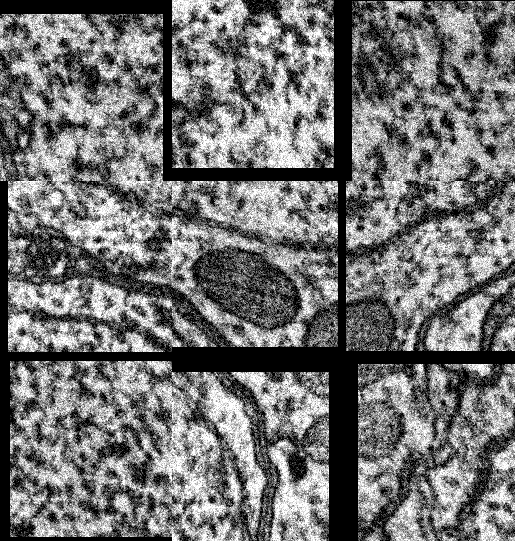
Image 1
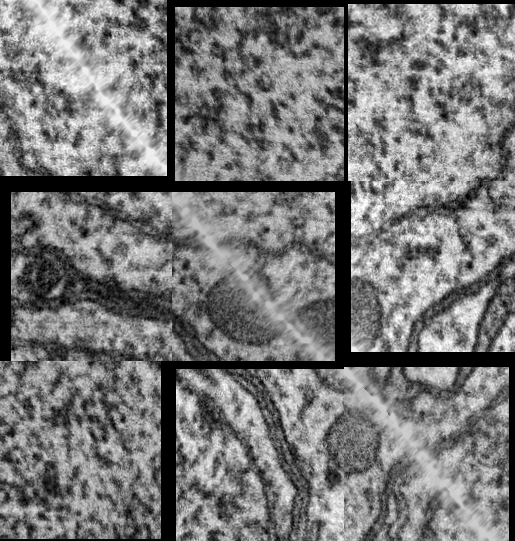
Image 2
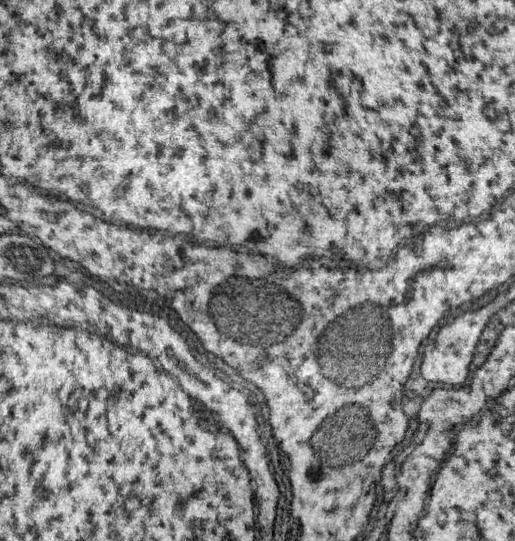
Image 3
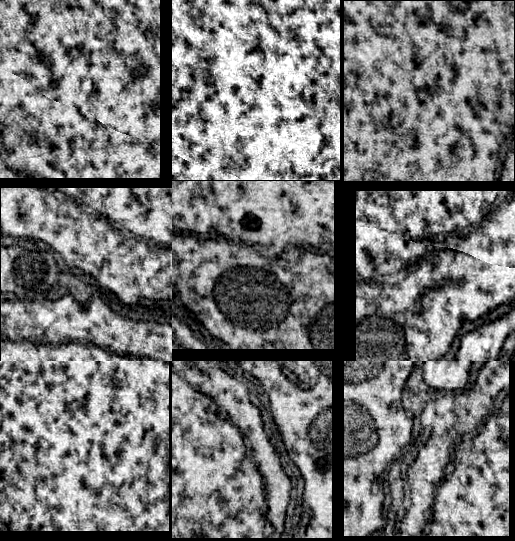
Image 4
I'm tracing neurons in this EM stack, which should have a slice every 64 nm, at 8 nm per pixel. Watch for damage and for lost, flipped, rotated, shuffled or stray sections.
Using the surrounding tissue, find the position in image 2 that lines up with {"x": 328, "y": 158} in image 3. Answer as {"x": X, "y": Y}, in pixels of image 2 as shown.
{"x": 323, "y": 158}

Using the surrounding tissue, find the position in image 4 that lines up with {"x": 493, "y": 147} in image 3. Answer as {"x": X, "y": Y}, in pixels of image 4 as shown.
{"x": 471, "y": 144}

